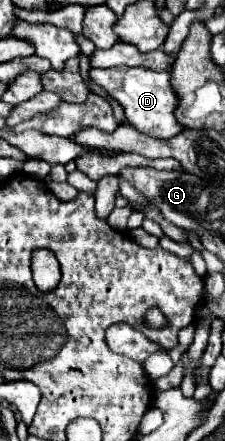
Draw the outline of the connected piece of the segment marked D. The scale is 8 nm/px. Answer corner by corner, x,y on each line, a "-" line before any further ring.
93,68
91,78
125,108
127,122
135,126
139,132
155,138
171,138
183,132
183,126
175,120
177,96
169,84
171,80
169,72
153,72
147,68
107,68
107,70

